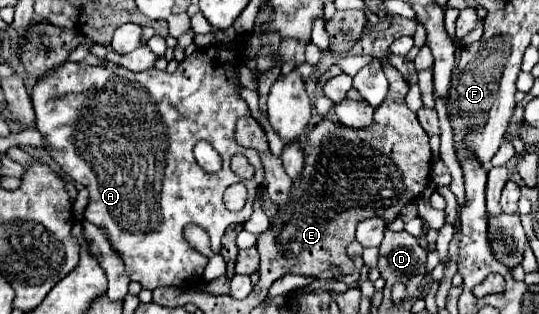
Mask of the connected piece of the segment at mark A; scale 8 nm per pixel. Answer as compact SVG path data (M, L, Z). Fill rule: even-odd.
M231 42L227 46L207 46L205 52L203 50L195 50L191 56L187 56L179 68L169 74L167 70L155 70L155 68L149 68L149 70L143 70L143 72L131 72L127 68L121 68L121 66L111 66L111 68L103 68L103 66L83 66L83 64L77 64L77 62L63 62L63 66L55 66L55 70L51 70L51 74L45 74L43 78L39 78L31 90L31 102L33 102L33 108L35 108L35 114L37 114L37 130L43 134L45 142L47 142L47 150L49 154L57 160L57 164L61 166L61 170L77 184L83 184L87 190L89 190L89 204L85 208L85 218L89 222L93 222L95 226L105 226L109 230L109 240L113 244L113 248L123 256L125 260L125 272L131 280L139 282L143 288L147 290L155 290L159 286L175 286L175 288L191 288L195 286L201 278L203 278L203 270L209 262L207 256L203 256L201 252L197 252L187 240L185 240L185 226L189 224L197 224L201 226L207 234L209 234L209 240L211 240L211 250L213 252L219 252L221 250L221 238L225 234L225 230L231 226L231 224L243 224L249 220L251 212L253 212L253 196L255 196L255 186L261 184L261 180L265 178L263 176L263 164L257 156L257 150L251 150L251 148L243 148L237 144L235 140L235 124L241 116L249 116L251 110L247 106L247 102L241 98L241 84L239 84L239 78L237 78L237 66L239 66L239 42ZM199 140L207 140L223 158L223 168L217 172L217 174L209 174L205 172L197 160L193 158L193 146L199 142ZM235 154L243 154L249 164L255 168L255 176L251 180L243 180L239 178L237 174L233 174L233 170L229 168L229 162L231 162L231 156ZM235 182L243 182L249 190L249 198L247 198L247 204L243 206L243 210L239 212L229 212L225 206L223 206L223 192L229 184L235 184Z

